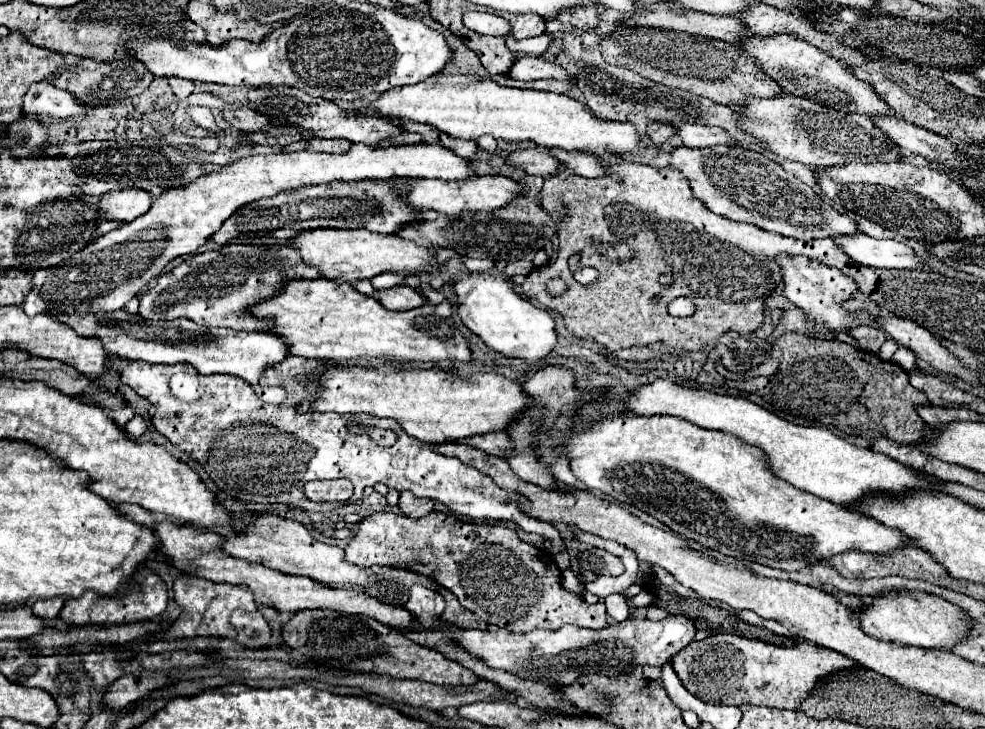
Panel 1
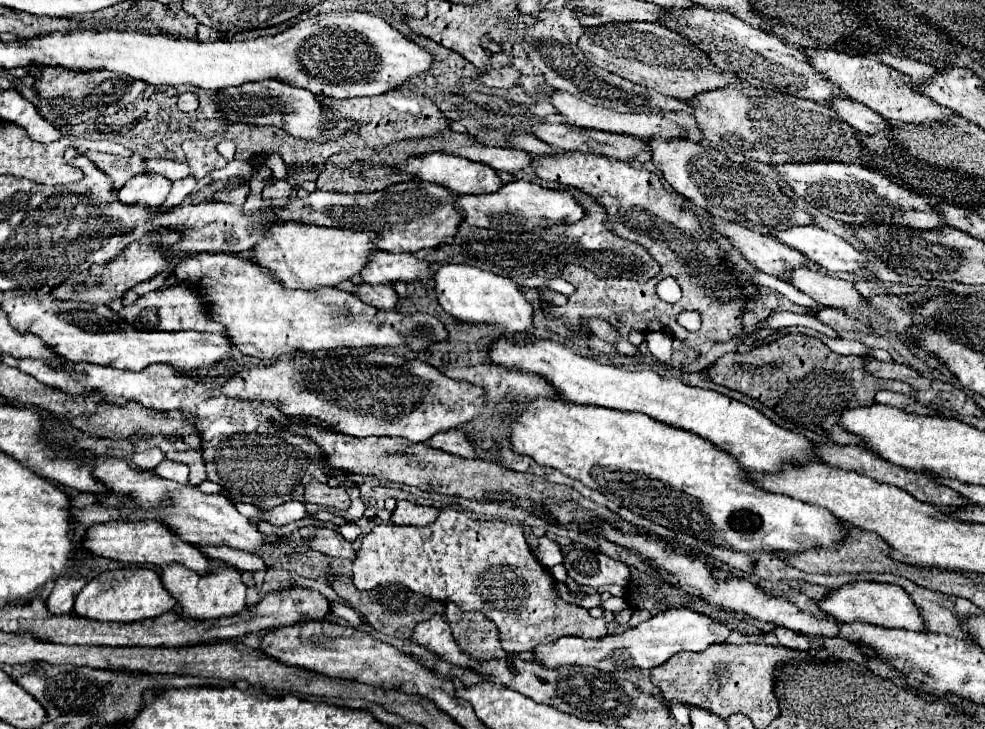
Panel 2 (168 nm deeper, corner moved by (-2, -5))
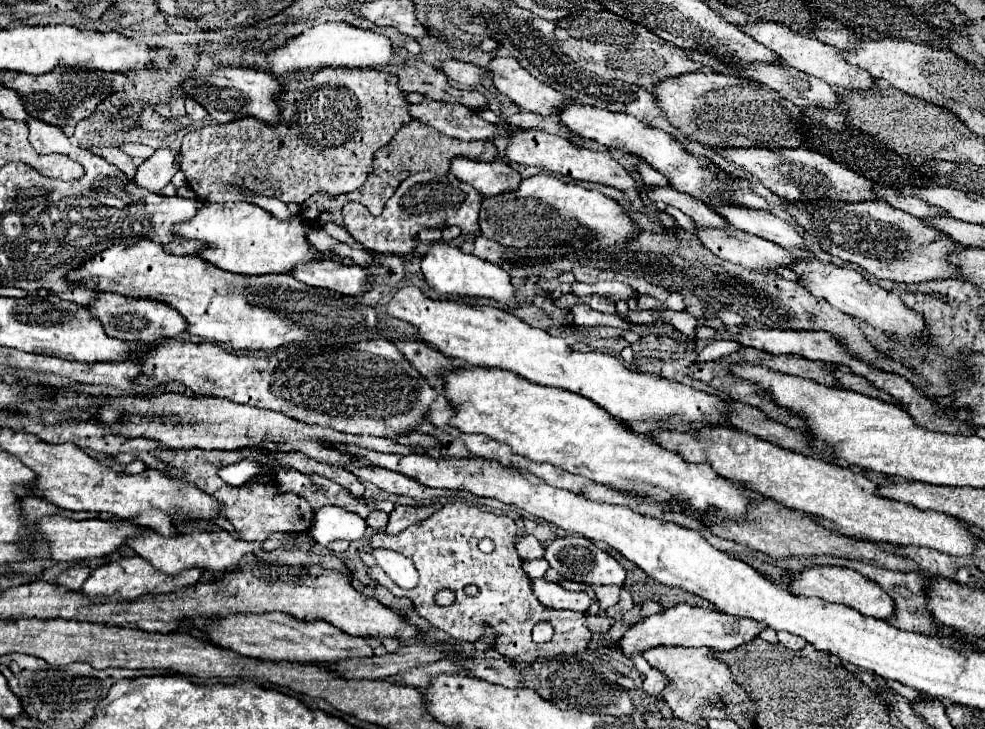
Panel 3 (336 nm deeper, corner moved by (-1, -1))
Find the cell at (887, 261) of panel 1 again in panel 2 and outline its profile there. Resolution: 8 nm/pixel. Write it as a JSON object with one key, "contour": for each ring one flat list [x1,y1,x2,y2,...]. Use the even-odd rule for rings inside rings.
{"contour":[[793,226,789,230,775,232,775,238,803,254,807,260,819,264,829,274,861,272,867,266,863,252,817,226]]}

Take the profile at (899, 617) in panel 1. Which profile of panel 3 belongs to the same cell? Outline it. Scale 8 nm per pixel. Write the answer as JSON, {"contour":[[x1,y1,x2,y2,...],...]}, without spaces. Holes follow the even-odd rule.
{"contour":[[838,566,808,568,800,574,794,574,792,592,806,596,806,598,816,596,816,598,822,598,826,602,844,604,844,606,858,610,864,616,872,616,872,618,880,618,880,620,888,620,894,614,894,602,890,600,890,596,886,596,886,592,882,592,882,588,878,588,878,584,874,584,874,580,866,580,866,576,862,576,854,570,838,568]]}

